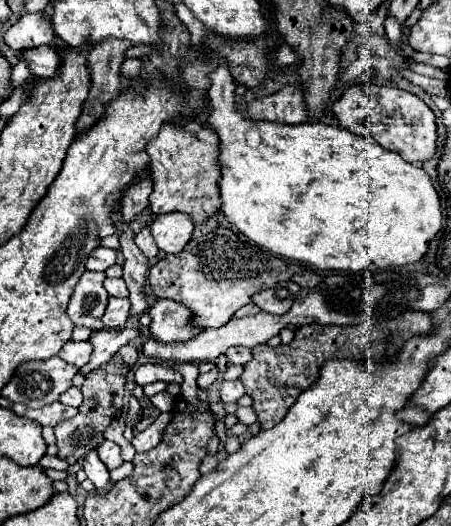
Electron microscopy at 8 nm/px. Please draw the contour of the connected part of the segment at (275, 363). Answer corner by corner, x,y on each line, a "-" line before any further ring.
405,311
403,319
399,317
391,323
383,323
383,325
363,325
363,323
345,325
345,327
343,325
303,325
303,327
295,329
295,337
289,345
279,345
279,347
259,345
259,347
255,347
253,361
249,361
243,367
243,375
239,379
245,385
247,395
251,395
251,399
253,399
253,409
257,413
261,429
271,429
287,415
287,411
295,403
297,395
301,391
305,391
307,387
311,387
311,383
315,383
315,379
319,377
319,367
327,359
353,357
353,359
373,359
377,363
387,363
387,361
393,361
395,355
401,351
403,341
407,341
413,335
423,335
425,331
431,331
431,313
425,313
425,311

